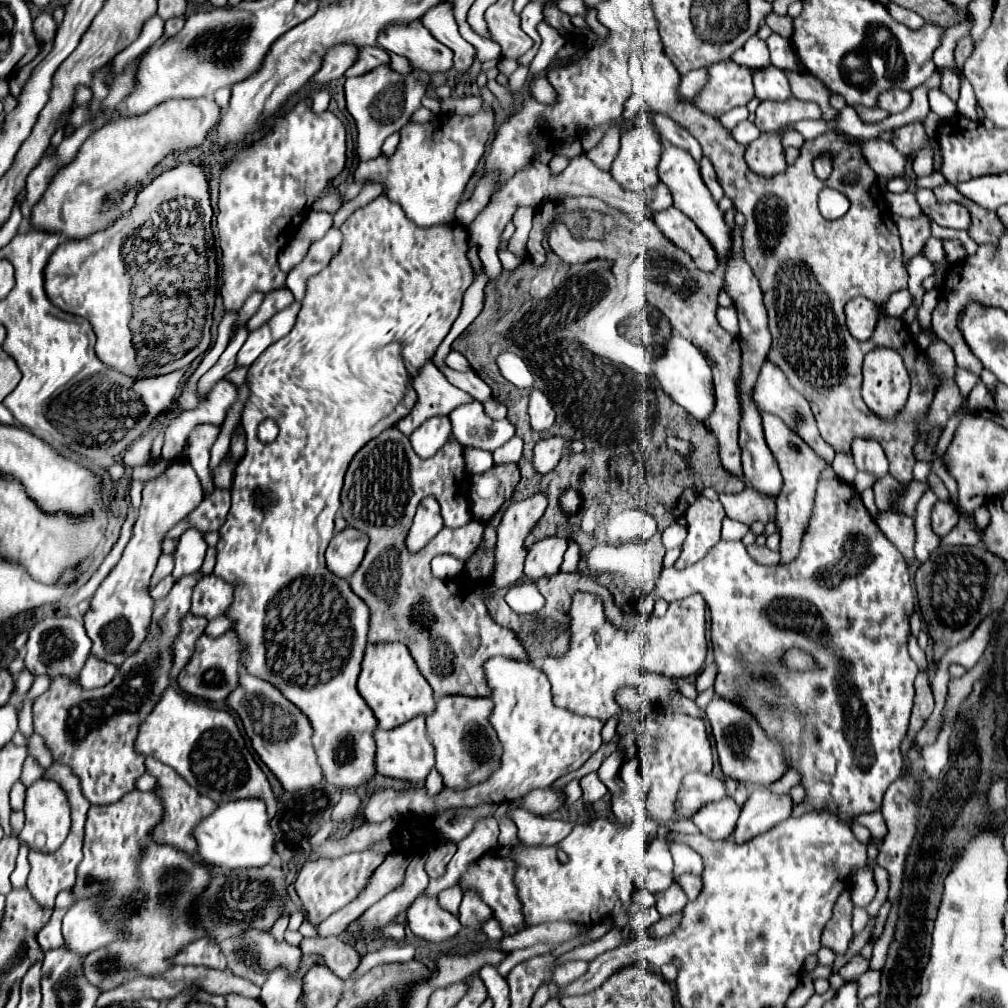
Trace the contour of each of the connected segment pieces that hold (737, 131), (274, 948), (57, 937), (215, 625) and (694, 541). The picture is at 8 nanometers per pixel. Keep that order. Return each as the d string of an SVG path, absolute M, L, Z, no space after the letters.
M742 121L742 123L738 123L738 125L732 129L732 135L734 135L734 139L736 139L738 143L748 145L748 143L752 143L754 139L760 137L760 131L758 131L758 127L756 127L752 121Z
M248 931L240 937L234 937L234 939L226 939L224 943L220 943L226 959L228 959L228 969L234 973L234 975L240 975L244 979L250 979L252 983L256 985L264 985L270 971L276 967L276 965L286 965L292 973L292 977L298 973L298 967L300 967L300 961L302 961L302 951L300 947L294 947L290 943L276 943L274 937L270 933L262 933L262 931Z
M54 909L50 921L38 931L38 943L62 943L62 917L66 909Z
M225 616L217 617L216 619L209 621L205 633L210 637L216 638L229 630L232 624L233 622Z
M698 497L684 515L688 535L682 545L682 553L674 564L676 569L686 569L704 557L720 541L720 523L724 519L724 507L720 501Z

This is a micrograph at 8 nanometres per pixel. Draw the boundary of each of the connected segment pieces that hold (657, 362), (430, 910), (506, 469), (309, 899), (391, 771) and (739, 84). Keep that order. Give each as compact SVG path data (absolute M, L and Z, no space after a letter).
M672 335L662 351L660 357L652 359L652 371L656 381L660 383L662 391L680 407L684 407L690 415L694 415L698 421L706 423L708 415L714 409L714 385L712 385L712 371L706 363L704 355L684 337Z
M420 893L408 907L406 917L412 933L432 943L440 943L448 935L456 935L460 931L460 921L456 919L456 915L444 911L438 905L436 895L428 897L426 893Z
M494 465L490 471L472 477L470 499L476 519L488 521L506 499L512 497L516 485L520 483L520 469L512 465Z
M362 851L362 853L348 853L338 859L318 859L308 861L296 879L296 893L300 895L304 909L308 911L310 923L320 925L328 915L340 911L340 905L348 905L358 897L358 893L366 887L370 875L374 869L384 861L384 855L378 855L374 851Z
M416 717L410 723L404 723L396 729L390 729L390 731L376 729L374 737L376 737L376 747L378 747L378 751L376 751L376 771L380 775L410 781L410 783L418 783L418 781L424 781L428 777L428 773L432 771L432 767L434 767L434 747L430 743L430 739L426 737L424 717Z
M732 59L718 61L708 67L708 81L692 99L692 105L706 115L722 117L726 111L746 105L754 97L752 71Z

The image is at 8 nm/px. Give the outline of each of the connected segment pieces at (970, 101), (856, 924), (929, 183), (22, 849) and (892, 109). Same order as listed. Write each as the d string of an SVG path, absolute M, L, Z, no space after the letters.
M962 75L962 87L960 87L960 99L958 99L958 113L962 113L964 117L970 117L970 119L978 119L976 117L976 97L974 97L974 91L970 87L970 83L966 81L966 77Z
M854 907L854 919L852 919L854 933L858 935L866 925L868 925L868 913L862 907Z
M938 171L932 173L932 175L926 175L926 177L918 177L918 187L930 187L930 189L934 189L934 187L938 187L942 183L946 183L946 179Z
M20 841L19 853L16 859L16 866L10 877L13 889L22 889L26 887L27 877L30 871L28 853L29 847L27 843Z
M898 87L894 91L884 91L878 97L878 107L886 109L888 113L900 113L910 105L912 97L908 91L898 91Z

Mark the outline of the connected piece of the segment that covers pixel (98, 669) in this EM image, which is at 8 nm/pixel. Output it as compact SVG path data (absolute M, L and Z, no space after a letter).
M88 655L78 675L78 681L84 689L94 689L94 687L104 687L106 683L110 683L114 675L116 675L116 667L112 663L102 663L102 659L98 659L96 655Z

